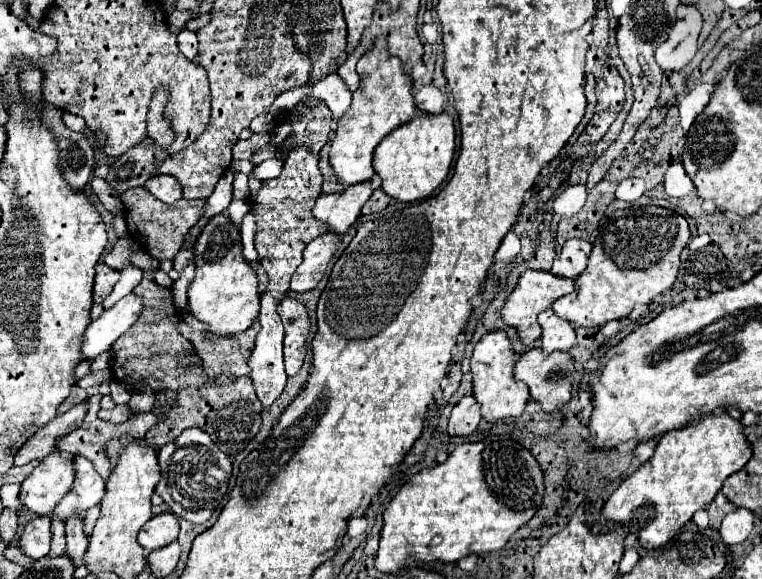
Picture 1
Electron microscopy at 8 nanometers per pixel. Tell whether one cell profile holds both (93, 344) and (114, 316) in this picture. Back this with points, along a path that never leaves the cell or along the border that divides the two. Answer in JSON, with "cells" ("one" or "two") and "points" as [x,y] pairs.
{"cells":"one","points":[[107,330]]}

